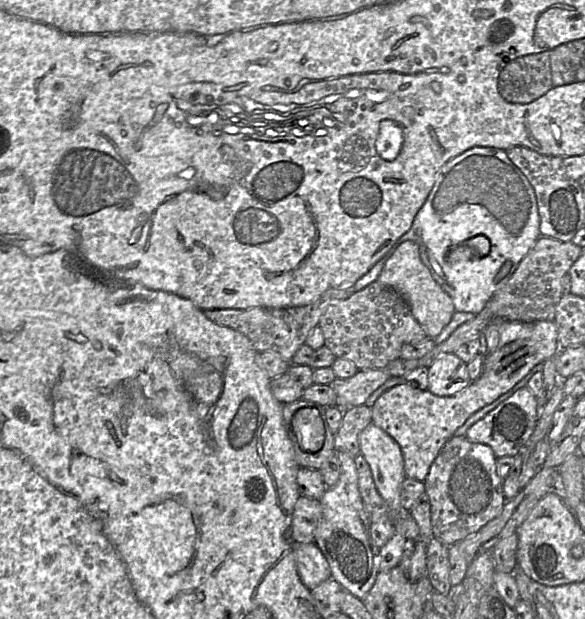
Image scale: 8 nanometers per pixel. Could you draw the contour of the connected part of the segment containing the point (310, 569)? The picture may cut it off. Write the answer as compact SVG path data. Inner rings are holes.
M315 543L296 544L294 557L300 580L310 591L331 578L329 563Z

